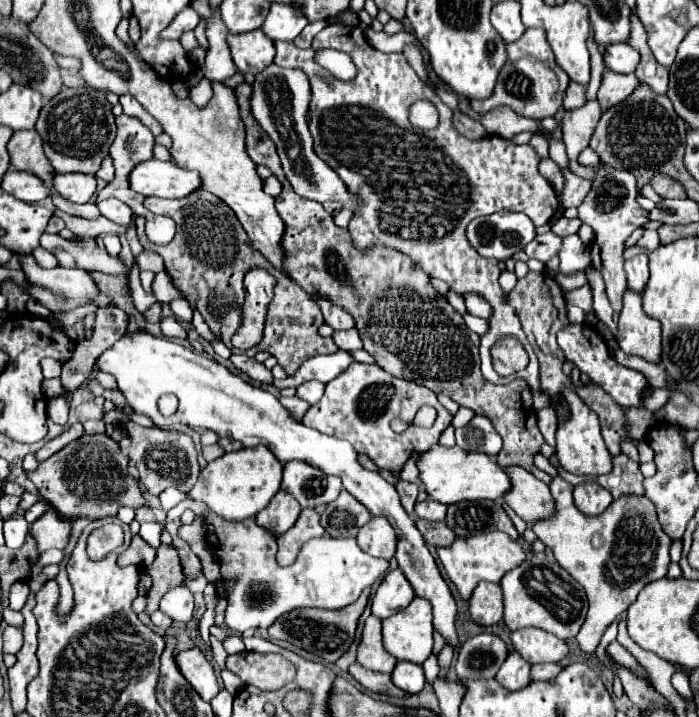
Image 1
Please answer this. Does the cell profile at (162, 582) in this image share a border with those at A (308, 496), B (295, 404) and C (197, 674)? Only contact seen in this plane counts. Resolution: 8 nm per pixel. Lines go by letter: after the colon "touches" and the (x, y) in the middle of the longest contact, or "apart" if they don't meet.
A: apart
B: apart
C: apart

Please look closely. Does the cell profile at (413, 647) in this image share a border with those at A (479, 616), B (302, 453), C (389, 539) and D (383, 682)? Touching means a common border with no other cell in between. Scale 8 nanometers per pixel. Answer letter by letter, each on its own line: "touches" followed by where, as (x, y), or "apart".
A: apart
B: touches (431, 609)
C: apart
D: apart

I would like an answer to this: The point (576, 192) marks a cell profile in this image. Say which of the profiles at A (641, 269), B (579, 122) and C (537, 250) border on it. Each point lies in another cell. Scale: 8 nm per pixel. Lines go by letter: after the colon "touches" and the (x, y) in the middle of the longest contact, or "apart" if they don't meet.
A: apart
B: touches (579, 176)
C: apart

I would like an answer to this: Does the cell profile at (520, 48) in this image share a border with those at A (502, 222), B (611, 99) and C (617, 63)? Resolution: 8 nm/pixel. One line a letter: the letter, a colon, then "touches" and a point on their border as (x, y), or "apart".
A: apart
B: apart
C: apart

